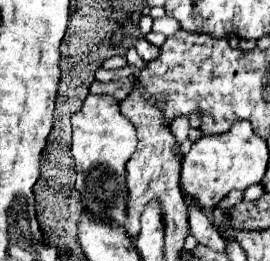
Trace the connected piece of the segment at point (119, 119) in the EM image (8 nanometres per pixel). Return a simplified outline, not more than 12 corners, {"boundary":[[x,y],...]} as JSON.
{"boundary":[[112,96],[72,116],[82,210],[126,222],[136,128]]}

